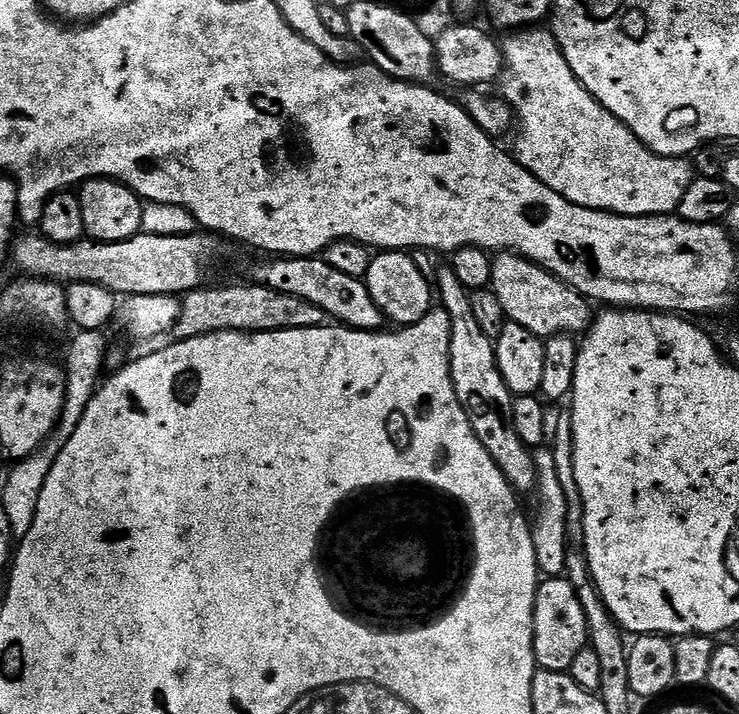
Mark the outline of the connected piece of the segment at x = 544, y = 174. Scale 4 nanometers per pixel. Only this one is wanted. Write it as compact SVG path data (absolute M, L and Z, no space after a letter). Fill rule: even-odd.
M547 27L521 28L505 36L504 71L498 85L499 95L511 106L519 124L514 132L516 161L550 190L583 208L615 212L617 216L675 213L694 179L689 161L651 152L619 118L599 104L570 70Z

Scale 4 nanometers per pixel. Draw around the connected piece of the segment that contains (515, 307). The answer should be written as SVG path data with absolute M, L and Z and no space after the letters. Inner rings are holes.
M501 251L493 259L490 287L498 294L498 302L502 302L502 310L509 321L526 326L530 334L541 338L557 336L559 332L587 333L594 319L593 305L587 296L581 296L563 280L517 252Z

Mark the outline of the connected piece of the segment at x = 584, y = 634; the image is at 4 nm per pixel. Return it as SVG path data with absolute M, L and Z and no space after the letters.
M544 578L539 581L534 598L534 642L532 649L540 668L551 672L571 673L574 658L589 647L586 613L578 602L574 586L566 578Z

